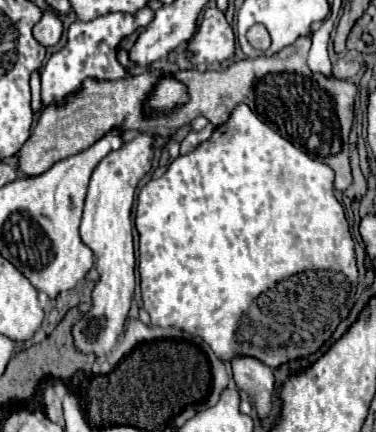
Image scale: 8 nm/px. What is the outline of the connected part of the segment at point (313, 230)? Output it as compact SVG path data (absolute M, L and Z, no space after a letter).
M240 104L232 112L230 120L212 132L210 140L202 142L190 154L178 156L162 178L154 178L142 186L138 194L134 222L140 234L138 270L142 280L142 306L150 314L152 324L160 328L180 328L182 332L200 336L224 362L230 362L234 356L252 356L270 368L280 368L290 360L308 358L310 354L316 354L330 340L336 326L342 322L342 318L346 318L346 314L354 304L354 294L358 286L354 242L348 232L348 220L344 208L334 198L332 168L300 152L294 144L290 144L286 138L276 134L270 126L266 126L246 104Z

